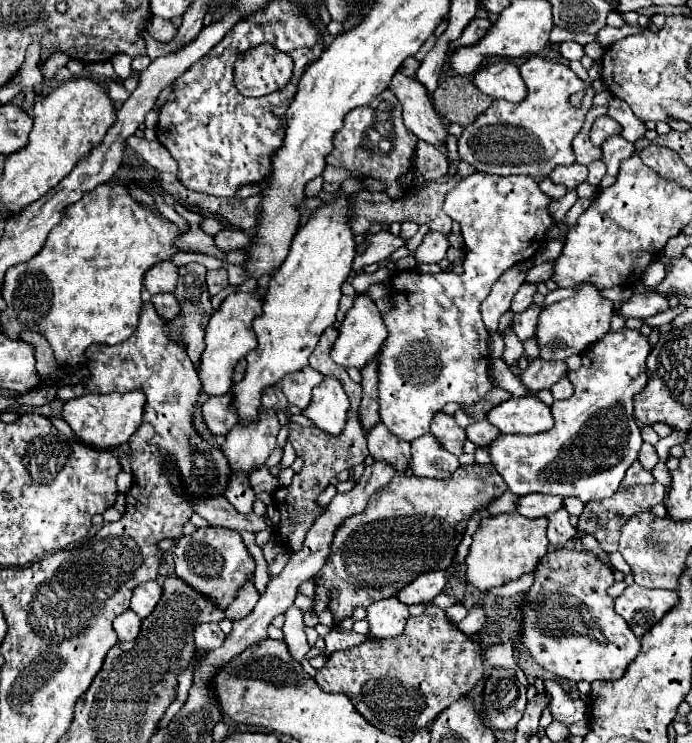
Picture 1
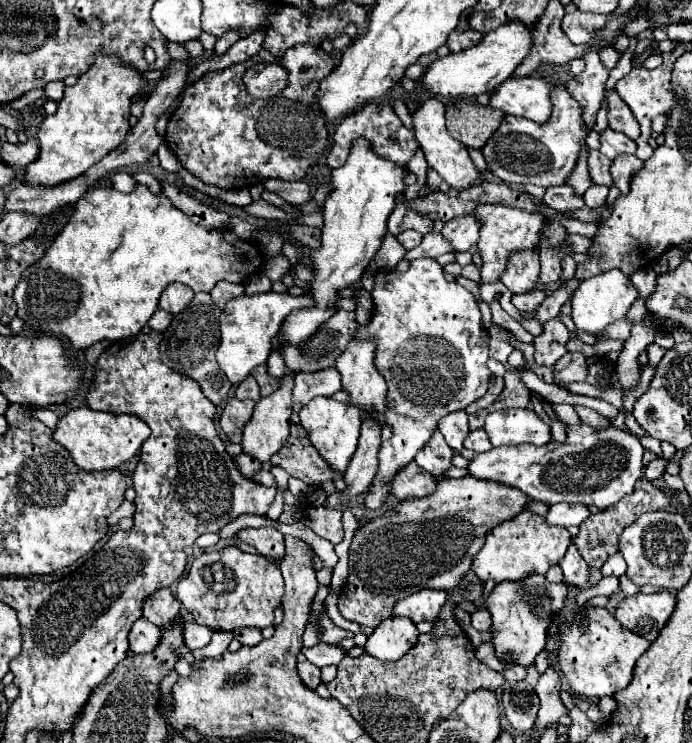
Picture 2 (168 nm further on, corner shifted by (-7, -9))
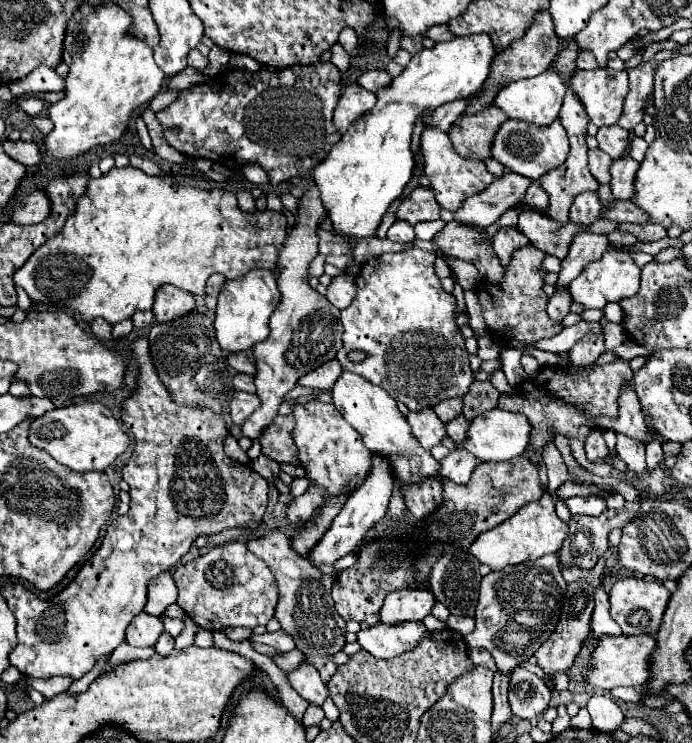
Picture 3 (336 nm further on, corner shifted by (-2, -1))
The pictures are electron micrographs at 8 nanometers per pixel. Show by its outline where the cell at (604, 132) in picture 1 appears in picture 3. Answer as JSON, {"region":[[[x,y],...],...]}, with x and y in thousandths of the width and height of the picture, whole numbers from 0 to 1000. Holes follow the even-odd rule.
{"region":[[[892,167],[886,170],[871,170],[866,172],[863,178],[863,191],[866,191],[866,199],[871,205],[877,205],[883,213],[895,213],[906,197],[906,186],[909,186],[909,178],[895,172]]]}

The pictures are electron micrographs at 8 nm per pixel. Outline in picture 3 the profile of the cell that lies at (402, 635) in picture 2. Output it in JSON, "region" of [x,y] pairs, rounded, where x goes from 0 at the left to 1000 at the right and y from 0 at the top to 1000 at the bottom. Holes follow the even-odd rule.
{"region":[[[582,837],[577,843],[559,843],[559,840],[536,843],[530,848],[522,848],[516,859],[525,875],[530,875],[536,883],[562,888],[600,872],[614,853],[617,845],[611,837]]]}

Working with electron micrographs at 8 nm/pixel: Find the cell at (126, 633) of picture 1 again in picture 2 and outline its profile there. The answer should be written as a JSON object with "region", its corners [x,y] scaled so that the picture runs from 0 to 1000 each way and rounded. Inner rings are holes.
{"region":[[[208,832],[197,834],[188,853],[185,853],[185,864],[188,864],[188,875],[197,880],[211,880],[220,878],[220,872],[225,872],[231,861],[231,845],[225,845],[223,840],[211,837]]]}

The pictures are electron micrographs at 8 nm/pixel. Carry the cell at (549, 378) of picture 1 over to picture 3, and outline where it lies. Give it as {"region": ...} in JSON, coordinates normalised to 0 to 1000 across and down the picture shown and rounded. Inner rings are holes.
{"region":[[[866,447],[866,450],[851,450],[840,455],[828,466],[822,479],[825,479],[825,490],[854,493],[871,474],[874,474],[874,455],[871,455],[871,447]]]}

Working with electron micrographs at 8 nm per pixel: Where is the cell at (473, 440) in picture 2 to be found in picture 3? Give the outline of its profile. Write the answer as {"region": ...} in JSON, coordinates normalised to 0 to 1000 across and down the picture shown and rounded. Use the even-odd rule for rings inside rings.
{"region":[[[669,557],[643,571],[643,581],[658,598],[666,598],[672,592],[675,579],[678,579],[678,565],[672,565]]]}

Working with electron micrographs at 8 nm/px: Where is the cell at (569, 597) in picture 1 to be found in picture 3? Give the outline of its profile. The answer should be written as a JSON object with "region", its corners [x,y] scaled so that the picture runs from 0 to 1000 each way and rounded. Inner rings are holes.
{"region":[[[866,856],[866,867],[851,888],[848,918],[868,931],[880,931],[892,923],[932,923],[941,915],[941,880],[949,864],[941,856]]]}

